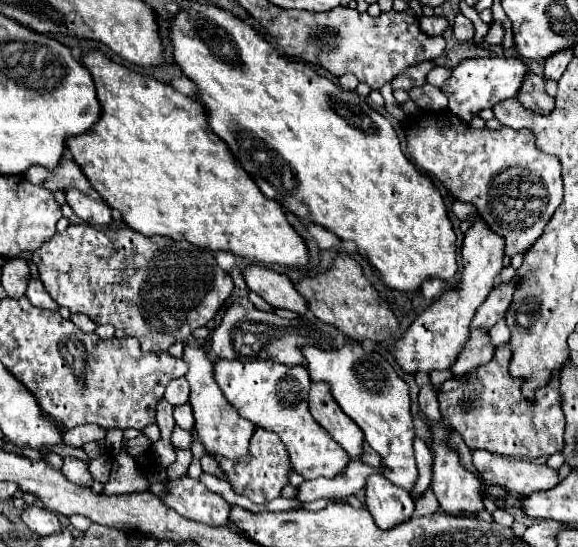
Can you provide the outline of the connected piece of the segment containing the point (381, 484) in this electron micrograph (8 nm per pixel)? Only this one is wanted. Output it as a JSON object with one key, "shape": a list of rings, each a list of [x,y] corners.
{"shape":[[[370,476],[366,480],[366,510],[372,514],[376,524],[386,530],[412,518],[414,500],[402,488],[388,484],[388,480]]]}

